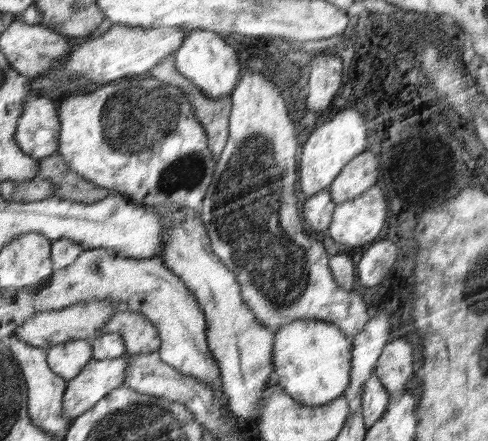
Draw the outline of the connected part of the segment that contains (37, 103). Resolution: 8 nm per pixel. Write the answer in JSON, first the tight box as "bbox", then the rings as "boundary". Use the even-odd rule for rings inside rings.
{"bbox":[19,89,63,161],"boundary":[[[33,89],[19,122],[19,146],[39,161],[58,153],[61,147],[63,122],[55,101]]]}

